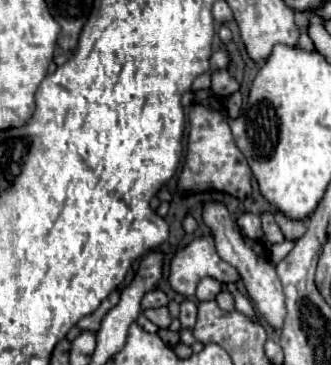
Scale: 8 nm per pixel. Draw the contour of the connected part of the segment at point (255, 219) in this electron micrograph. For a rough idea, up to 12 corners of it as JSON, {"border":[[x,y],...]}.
{"border":[[243,213],[237,219],[243,235],[257,241],[263,237],[259,215]]}

